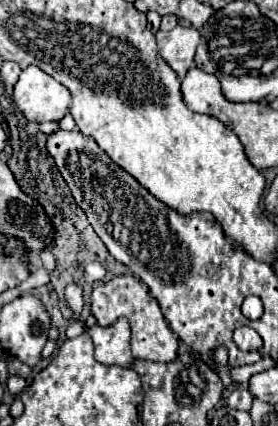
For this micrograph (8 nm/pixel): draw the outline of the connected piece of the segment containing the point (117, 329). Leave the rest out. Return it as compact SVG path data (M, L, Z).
M119 318L109 326L86 326L77 321L71 324L66 330L66 337L74 338L82 332L89 332L95 344L95 360L101 364L109 364L109 366L119 366L119 368L131 368L135 358L131 356L131 346L129 346L129 338L131 338L131 328L129 328L129 320L127 318Z

